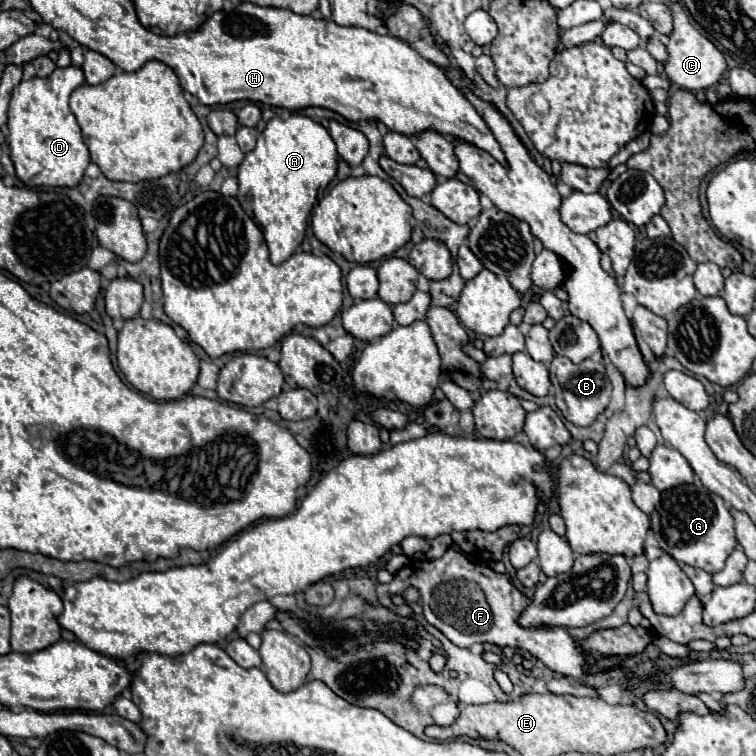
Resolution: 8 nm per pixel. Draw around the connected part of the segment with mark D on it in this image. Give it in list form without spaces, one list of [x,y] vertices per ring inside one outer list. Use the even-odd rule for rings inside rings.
[[[56,67],[48,77],[20,81],[12,91],[8,109],[8,145],[18,179],[28,187],[76,187],[90,163],[80,125],[68,107],[70,93],[84,83],[80,67]]]

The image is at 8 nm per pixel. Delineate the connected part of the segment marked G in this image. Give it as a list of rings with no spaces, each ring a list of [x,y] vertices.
[[[702,483],[680,485],[662,493],[660,503],[650,515],[652,531],[662,547],[662,551],[670,553],[676,561],[692,567],[706,569],[708,573],[718,573],[726,563],[726,557],[736,549],[734,535],[734,519],[730,509],[724,505],[722,497],[710,493]]]

